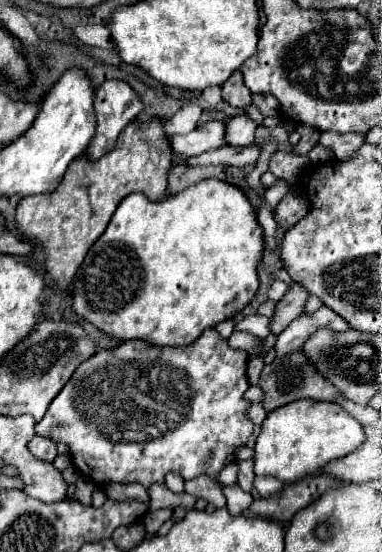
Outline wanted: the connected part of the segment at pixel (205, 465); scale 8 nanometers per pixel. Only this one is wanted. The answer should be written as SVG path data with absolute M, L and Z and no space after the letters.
M206 329L194 343L186 345L186 347L154 347L148 345L144 341L126 341L114 349L102 349L96 355L92 355L88 361L80 363L78 369L72 373L70 381L62 387L62 391L54 397L54 401L50 403L44 419L40 423L36 423L36 433L42 437L50 437L54 441L62 441L70 447L70 455L72 455L72 463L76 467L76 471L96 483L110 483L110 481L120 481L120 483L142 483L144 487L150 487L152 483L162 483L164 475L170 471L178 471L182 473L184 479L194 479L200 473L208 473L210 477L218 477L218 471L232 463L236 459L234 449L238 445L246 445L248 437L252 435L252 423L246 417L246 409L248 409L248 401L244 399L244 391L250 387L248 377L246 377L246 363L248 363L248 353L240 351L240 349L232 349L228 345L226 339L222 339L216 329Z

